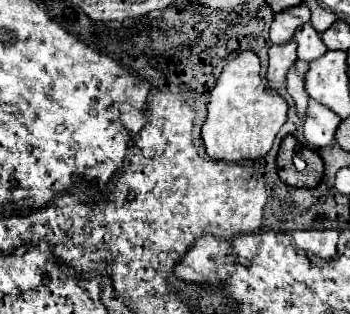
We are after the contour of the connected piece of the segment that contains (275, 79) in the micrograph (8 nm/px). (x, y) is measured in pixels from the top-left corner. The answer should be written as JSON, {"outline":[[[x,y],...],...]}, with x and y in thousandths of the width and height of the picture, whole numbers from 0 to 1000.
{"outline":[[[823,131],[811,143],[771,143],[771,207],[760,226],[760,252],[771,264],[811,264],[823,220],[846,194],[846,131]]]}

